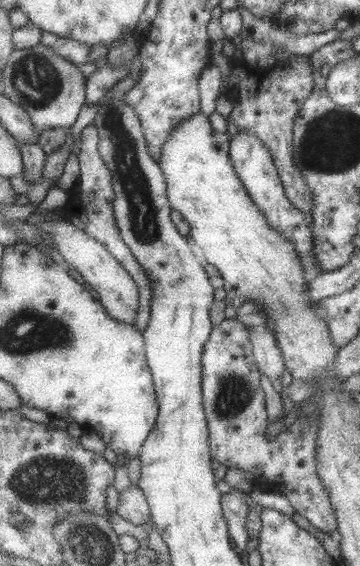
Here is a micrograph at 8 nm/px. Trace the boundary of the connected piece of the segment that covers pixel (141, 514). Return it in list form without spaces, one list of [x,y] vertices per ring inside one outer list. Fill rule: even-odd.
[[[138,485],[131,486],[122,491],[118,499],[119,515],[131,521],[135,525],[143,525],[148,520],[153,521],[152,508],[148,502],[148,496]]]

